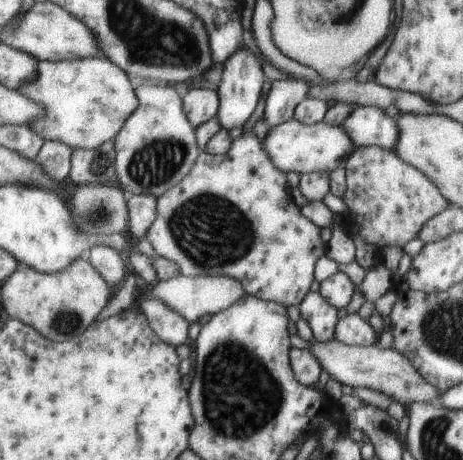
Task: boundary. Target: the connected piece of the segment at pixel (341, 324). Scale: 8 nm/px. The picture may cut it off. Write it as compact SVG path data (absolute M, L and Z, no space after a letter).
M358 313L349 314L335 324L334 340L351 344L351 346L373 346L379 344L380 334Z

